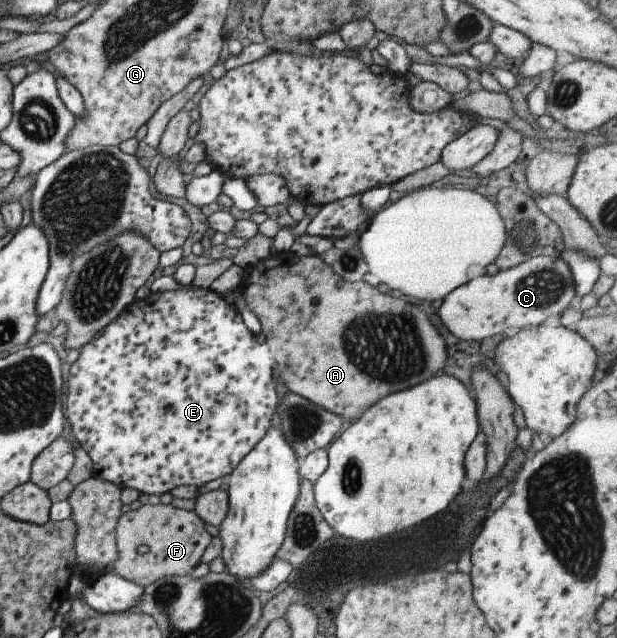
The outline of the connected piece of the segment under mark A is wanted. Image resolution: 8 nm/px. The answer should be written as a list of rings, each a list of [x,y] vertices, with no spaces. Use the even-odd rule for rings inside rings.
[[[286,251],[278,254],[270,255],[263,261],[255,265],[242,268],[240,281],[240,291],[243,293],[244,299],[248,308],[254,313],[260,322],[261,333],[265,338],[265,344],[268,346],[269,354],[274,360],[274,365],[279,377],[286,385],[287,389],[308,402],[322,407],[325,411],[335,414],[339,418],[359,419],[370,405],[378,402],[378,399],[383,399],[388,393],[400,391],[400,389],[408,389],[410,385],[418,385],[426,379],[430,380],[432,375],[440,373],[440,369],[446,365],[446,345],[442,335],[438,333],[438,329],[430,323],[428,315],[412,305],[410,300],[400,297],[390,297],[389,293],[380,293],[377,287],[360,282],[348,282],[341,279],[328,265],[325,265],[322,257],[319,255],[308,255],[306,257],[297,257],[294,253]]]

